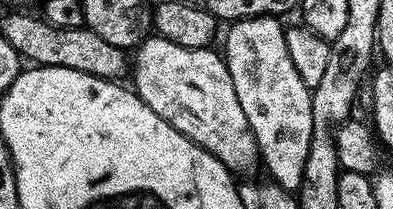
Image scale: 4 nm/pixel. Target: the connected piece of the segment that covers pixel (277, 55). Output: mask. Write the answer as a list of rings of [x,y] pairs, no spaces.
[[[256,16],[232,21],[229,28],[224,29],[225,48],[223,59],[231,74],[231,82],[235,86],[235,98],[239,98],[239,106],[243,106],[243,114],[247,114],[249,129],[257,143],[257,155],[260,163],[269,171],[268,179],[277,184],[285,192],[296,193],[305,181],[307,154],[311,150],[313,137],[313,93],[303,78],[299,78],[299,70],[295,70],[295,62],[291,62],[291,54],[287,54],[285,38],[286,25],[276,16]]]

